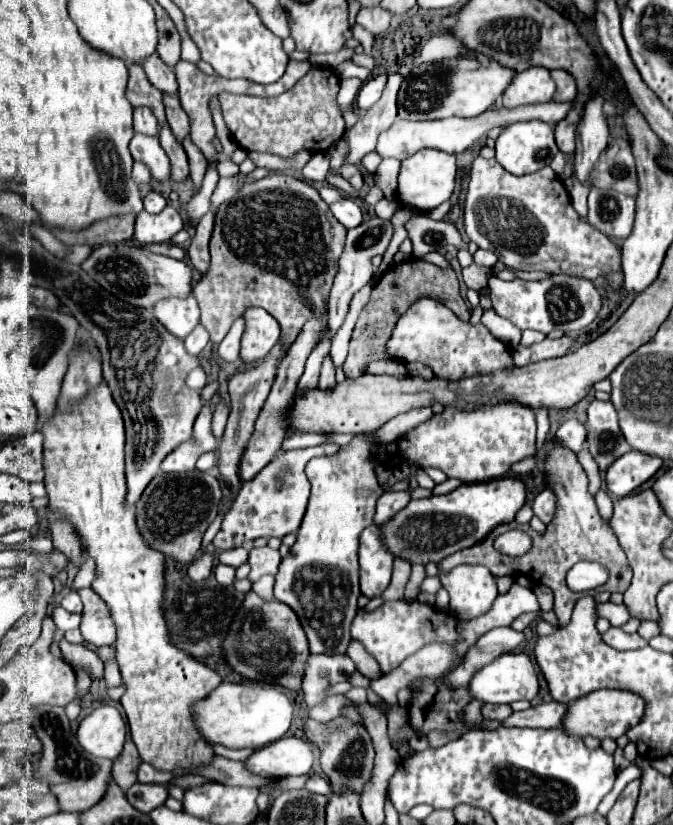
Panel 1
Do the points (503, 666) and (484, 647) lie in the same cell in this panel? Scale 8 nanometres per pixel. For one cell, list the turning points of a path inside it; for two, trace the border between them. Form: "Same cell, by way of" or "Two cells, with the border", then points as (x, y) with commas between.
Two cells, with the border (467, 688), (472, 677), (482, 667), (491, 663), (500, 655), (504, 655), (504, 653), (520, 650)

